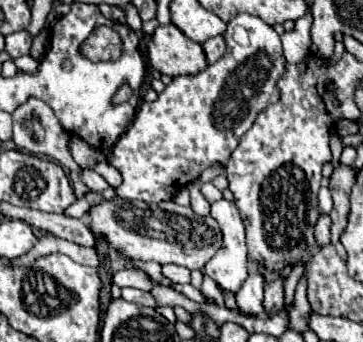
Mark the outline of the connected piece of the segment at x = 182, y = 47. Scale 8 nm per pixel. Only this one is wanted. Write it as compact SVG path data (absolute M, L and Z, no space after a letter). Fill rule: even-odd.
M159 26L149 44L147 56L155 70L175 76L193 76L207 68L207 58L201 44L191 42L177 26Z

